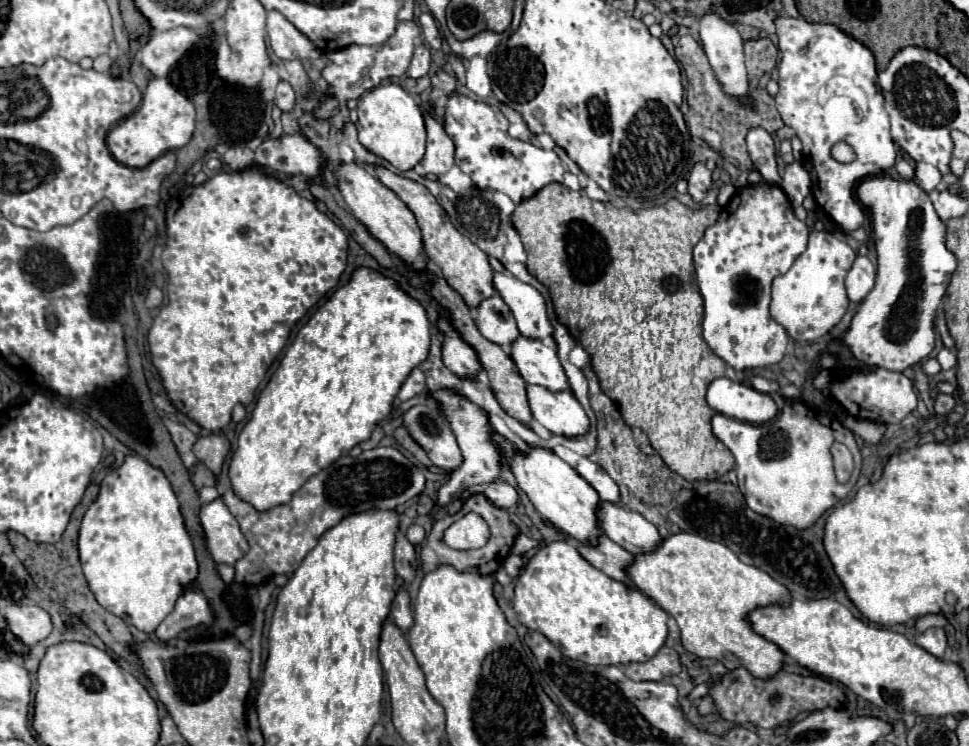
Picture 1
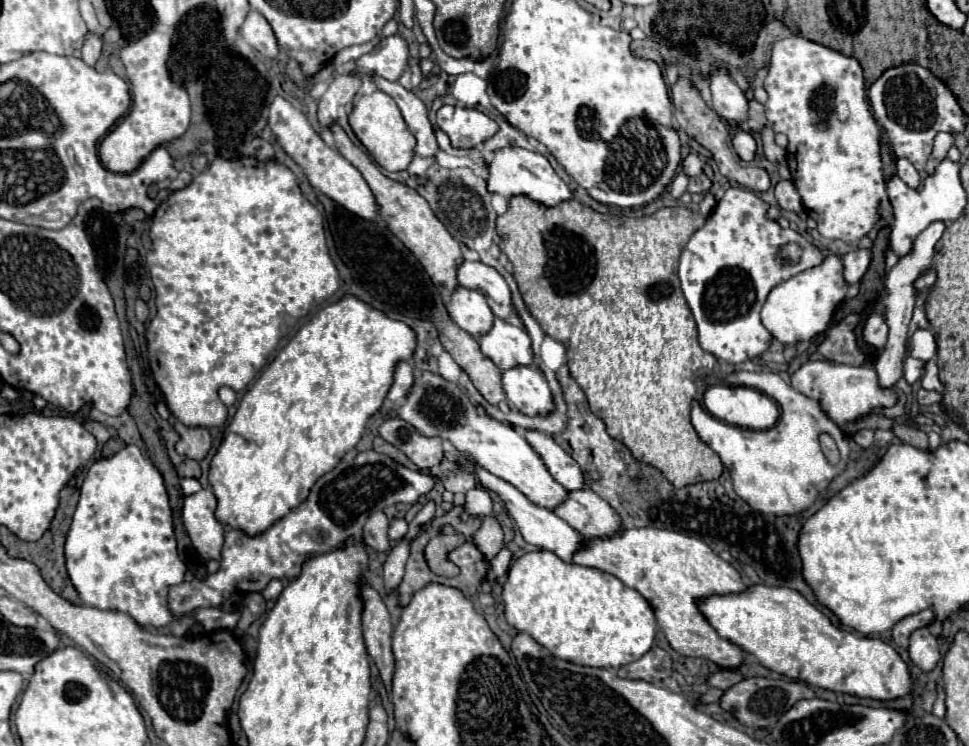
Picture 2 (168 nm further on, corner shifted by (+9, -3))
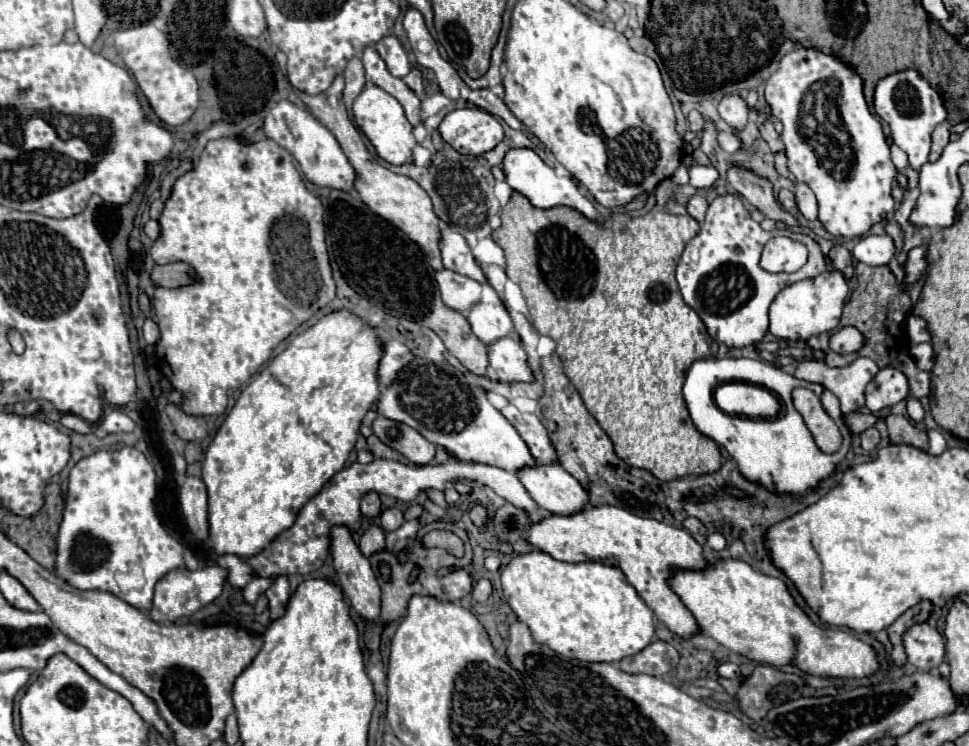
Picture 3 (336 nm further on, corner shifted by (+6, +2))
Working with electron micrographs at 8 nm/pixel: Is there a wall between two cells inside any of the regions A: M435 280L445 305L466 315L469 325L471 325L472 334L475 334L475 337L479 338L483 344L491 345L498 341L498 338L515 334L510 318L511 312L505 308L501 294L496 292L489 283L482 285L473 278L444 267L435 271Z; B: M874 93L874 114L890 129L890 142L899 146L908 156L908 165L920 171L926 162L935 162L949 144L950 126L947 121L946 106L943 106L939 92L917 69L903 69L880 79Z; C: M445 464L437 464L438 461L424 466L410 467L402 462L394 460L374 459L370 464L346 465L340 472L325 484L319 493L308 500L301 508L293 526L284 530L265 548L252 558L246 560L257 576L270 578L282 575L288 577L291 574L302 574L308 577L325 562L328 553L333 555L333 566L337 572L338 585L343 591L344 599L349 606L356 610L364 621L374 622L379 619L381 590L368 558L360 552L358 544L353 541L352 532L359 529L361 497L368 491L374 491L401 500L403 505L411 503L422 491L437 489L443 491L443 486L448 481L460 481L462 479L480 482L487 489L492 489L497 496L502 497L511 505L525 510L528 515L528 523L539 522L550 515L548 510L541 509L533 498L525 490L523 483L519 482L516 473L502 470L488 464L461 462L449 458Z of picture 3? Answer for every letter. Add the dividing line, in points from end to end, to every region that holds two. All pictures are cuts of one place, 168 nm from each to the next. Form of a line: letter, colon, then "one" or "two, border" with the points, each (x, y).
A: two, border (482, 285), (480, 297), (464, 313)
B: two, border (945, 123), (939, 123), (931, 132), (928, 160)
C: two, border (352, 531), (345, 524), (335, 524), (329, 533), (330, 551)

